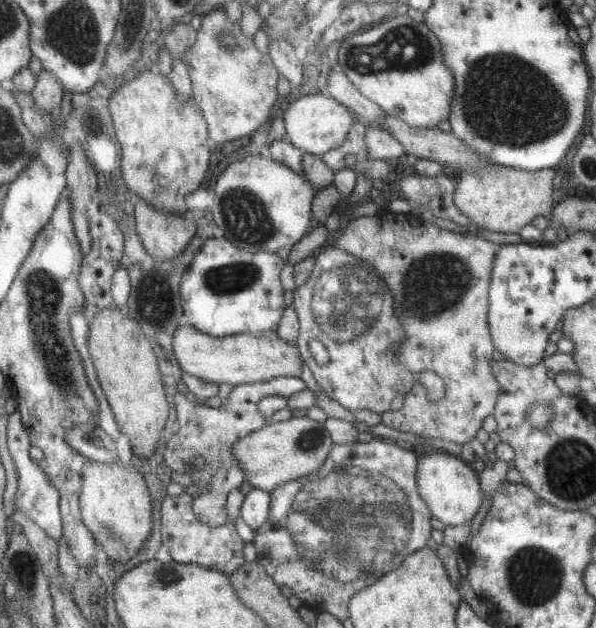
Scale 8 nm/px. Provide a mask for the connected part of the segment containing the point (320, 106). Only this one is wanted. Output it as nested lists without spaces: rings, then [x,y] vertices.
[[[326,94],[300,96],[290,102],[283,111],[285,139],[296,149],[320,158],[324,153],[342,145],[351,121],[355,118],[354,113],[345,105]]]

